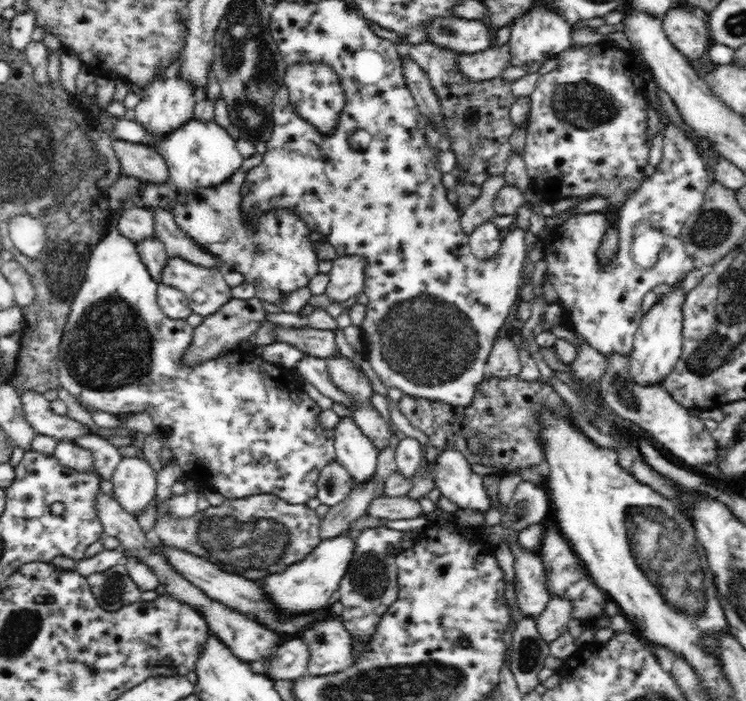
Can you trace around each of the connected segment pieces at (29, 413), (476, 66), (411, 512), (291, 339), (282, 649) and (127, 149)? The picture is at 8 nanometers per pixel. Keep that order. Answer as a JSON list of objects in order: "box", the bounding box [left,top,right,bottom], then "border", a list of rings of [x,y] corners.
[{"box":[21,391,91,443],"border":[[[24,391],[21,403],[26,421],[38,435],[56,437],[56,441],[67,440],[75,443],[78,438],[88,436],[91,430],[68,416],[56,414],[51,409],[51,402],[38,391]]]},{"box":[458,44,510,80],"border":[[[492,44],[486,50],[458,56],[458,67],[471,80],[492,80],[502,75],[510,63],[510,45]]]},{"box":[366,495,424,520],"border":[[[385,495],[375,500],[367,506],[366,514],[374,518],[388,520],[400,520],[400,518],[418,518],[424,512],[420,507],[419,500],[413,500],[407,496],[389,498]]]},{"box":[274,326,339,359],"border":[[[276,326],[274,342],[286,342],[300,349],[304,354],[316,358],[327,359],[339,352],[336,345],[336,334],[333,330],[319,330],[306,328],[306,330],[291,330]]]},{"box":[265,636,308,682],"border":[[[295,636],[277,648],[265,676],[272,682],[275,679],[294,681],[308,674],[308,660],[308,645],[300,637]]]},{"box":[112,139,169,183],"border":[[[114,139],[112,140],[112,150],[118,157],[123,174],[138,177],[150,183],[167,183],[169,172],[165,160],[151,147]]]}]

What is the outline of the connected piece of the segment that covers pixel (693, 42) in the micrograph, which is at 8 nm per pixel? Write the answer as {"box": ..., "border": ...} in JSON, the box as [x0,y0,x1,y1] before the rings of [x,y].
{"box":[662,10,712,62],"border":[[[670,10],[662,22],[668,39],[690,62],[698,60],[712,41],[708,38],[707,22],[696,18],[696,14],[688,14],[688,10]]]}

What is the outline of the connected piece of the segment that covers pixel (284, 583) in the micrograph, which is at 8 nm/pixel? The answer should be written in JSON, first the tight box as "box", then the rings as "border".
{"box":[260,532,356,613],"border":[[[350,532],[340,533],[329,539],[322,539],[313,552],[305,560],[292,564],[284,573],[266,576],[260,580],[262,589],[268,599],[280,609],[282,613],[302,613],[317,611],[318,608],[328,606],[328,598],[334,590],[339,589],[342,578],[346,576],[351,561],[355,556],[356,543]]]}

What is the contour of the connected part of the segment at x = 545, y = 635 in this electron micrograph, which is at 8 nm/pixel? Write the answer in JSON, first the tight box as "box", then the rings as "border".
{"box":[535,595,574,644],"border":[[[558,595],[552,596],[546,608],[535,619],[542,639],[550,644],[563,632],[568,631],[568,622],[572,618],[572,612],[574,612],[574,605],[570,599]]]}

